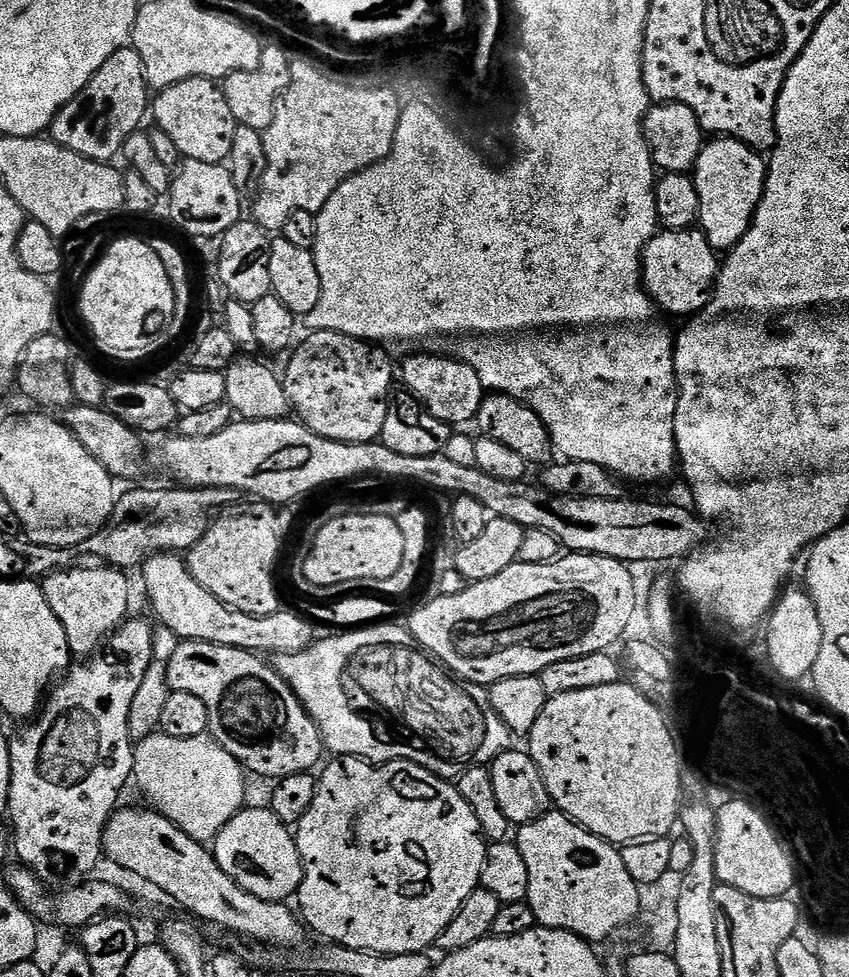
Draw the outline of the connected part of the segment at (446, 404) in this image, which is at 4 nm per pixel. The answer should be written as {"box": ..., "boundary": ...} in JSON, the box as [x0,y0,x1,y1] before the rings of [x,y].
{"box":[403,352,486,426],"boundary":[[[424,352],[421,356],[406,357],[403,387],[442,423],[449,426],[468,426],[464,424],[471,425],[477,419],[479,408],[486,397],[486,389],[469,364],[465,364],[459,358],[448,356],[431,356],[430,353]]]}

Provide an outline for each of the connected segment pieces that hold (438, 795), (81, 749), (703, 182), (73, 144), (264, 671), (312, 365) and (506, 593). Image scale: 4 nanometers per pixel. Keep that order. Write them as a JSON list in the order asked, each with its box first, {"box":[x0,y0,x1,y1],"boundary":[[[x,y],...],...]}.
[{"box":[294,756,488,956],"boundary":[[[342,756],[329,759],[329,764],[323,765],[324,773],[319,773],[316,781],[316,793],[314,802],[310,802],[310,810],[295,825],[294,835],[300,860],[304,863],[304,877],[300,883],[298,901],[300,900],[299,915],[303,923],[309,929],[312,928],[320,936],[325,936],[325,941],[332,944],[341,944],[354,950],[363,952],[377,952],[383,956],[394,954],[414,954],[431,949],[436,939],[450,926],[454,914],[470,898],[475,888],[480,887],[480,875],[486,858],[488,844],[485,841],[484,833],[478,826],[478,818],[474,818],[474,810],[466,806],[466,798],[462,798],[459,787],[449,782],[443,776],[436,776],[430,770],[418,766],[414,762],[405,760],[392,760],[389,764],[374,764],[367,760],[360,760],[356,756]]]},{"box":[6,618,154,890],"boundary":[[[135,618],[125,620],[107,641],[106,651],[91,657],[88,663],[73,663],[47,693],[42,711],[34,722],[21,727],[24,729],[11,737],[12,777],[6,816],[8,820],[12,819],[14,856],[49,889],[63,890],[83,884],[102,861],[104,827],[121,803],[120,791],[133,779],[134,741],[127,723],[134,696],[151,664],[154,638],[153,625]]]},{"box":[690,138,768,254],"boundary":[[[727,138],[709,139],[705,143],[704,149],[698,154],[696,166],[690,173],[696,187],[698,206],[700,207],[698,228],[704,233],[706,242],[710,242],[710,246],[717,254],[731,252],[734,245],[742,242],[746,230],[750,230],[752,219],[758,210],[758,202],[762,202],[762,194],[768,177],[768,165],[765,157],[760,156],[763,155],[749,144],[744,144],[741,140],[729,140]]]},{"box":[50,46,150,162],"boundary":[[[125,46],[110,54],[110,58],[102,62],[98,74],[94,74],[94,78],[86,82],[84,89],[59,112],[52,123],[50,136],[57,144],[66,146],[66,150],[82,154],[82,158],[112,162],[115,161],[115,156],[117,159],[123,153],[126,138],[141,131],[143,124],[140,123],[143,122],[144,115],[147,117],[149,112],[150,89],[146,78],[146,66],[142,66],[142,54],[138,54],[136,48]]]},{"box":[168,640,325,782],"boundary":[[[185,640],[177,646],[173,657],[170,658],[168,664],[168,686],[171,691],[181,692],[182,694],[194,694],[194,698],[202,698],[202,702],[206,702],[209,713],[214,717],[214,735],[216,741],[219,742],[226,750],[230,750],[230,754],[234,754],[234,758],[243,766],[253,777],[269,776],[272,782],[282,780],[290,774],[302,774],[303,772],[312,772],[315,764],[321,763],[320,755],[325,755],[324,740],[320,736],[320,727],[310,718],[310,714],[302,706],[300,699],[294,694],[294,690],[288,683],[277,674],[275,667],[271,663],[268,664],[267,659],[261,658],[255,652],[247,652],[244,648],[235,648],[234,646],[222,646],[221,644],[211,644],[210,642],[202,642],[201,640]]]},{"box":[282,332,394,444],"boundary":[[[313,332],[305,337],[287,357],[284,372],[282,368],[286,398],[291,411],[297,412],[299,423],[334,442],[371,444],[379,441],[394,392],[392,360],[384,353],[387,351],[375,343],[337,332]]]},{"box":[406,554,636,686],"boundary":[[[564,554],[551,564],[526,564],[517,562],[502,570],[502,574],[494,574],[494,578],[486,578],[477,584],[469,583],[460,594],[453,596],[437,595],[437,600],[424,604],[409,620],[406,627],[414,639],[420,643],[423,651],[431,654],[439,663],[455,674],[461,680],[469,680],[471,684],[491,686],[511,676],[535,676],[546,666],[554,666],[554,662],[566,662],[566,658],[582,658],[586,654],[609,651],[620,639],[625,639],[624,631],[632,624],[636,616],[636,584],[632,581],[629,565],[623,560],[606,558],[605,556],[590,556],[587,554]]]}]

